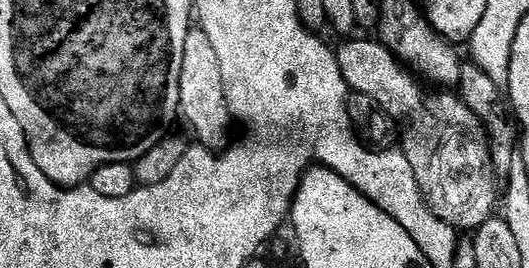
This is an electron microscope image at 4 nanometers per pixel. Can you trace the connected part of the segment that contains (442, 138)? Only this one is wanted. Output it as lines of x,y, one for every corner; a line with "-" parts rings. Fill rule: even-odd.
378,39
351,40
337,48
341,74
345,78
351,92
365,94
365,98
373,98
401,133
401,151
409,158
409,166
413,166
413,174
427,205
449,226
457,230
474,230
496,215
495,203
501,200
501,180
495,170
491,157
491,146
487,142
487,131
478,118
465,106
465,102
454,91
432,90
424,81
416,77
407,65
389,51

